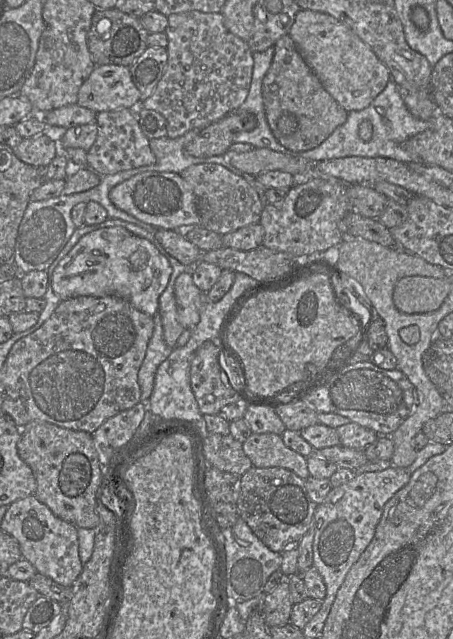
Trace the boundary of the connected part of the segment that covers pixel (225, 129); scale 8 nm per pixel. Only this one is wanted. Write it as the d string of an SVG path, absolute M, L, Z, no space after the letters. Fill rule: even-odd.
M233 112L202 129L184 150L193 157L224 155L233 144L233 138L237 133L251 131L256 126L255 115L248 112Z

